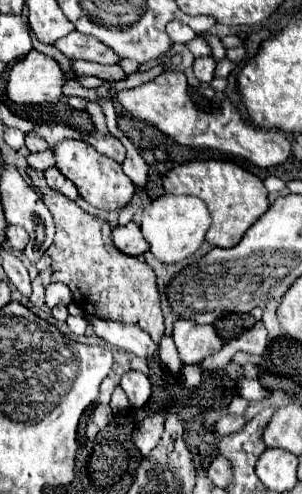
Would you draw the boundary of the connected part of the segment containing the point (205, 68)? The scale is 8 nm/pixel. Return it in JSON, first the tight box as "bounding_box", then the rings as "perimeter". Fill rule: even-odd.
{"bounding_box":[193,56,215,83],"perimeter":[[[211,56],[196,58],[193,71],[201,83],[209,83],[215,77],[215,59]]]}

